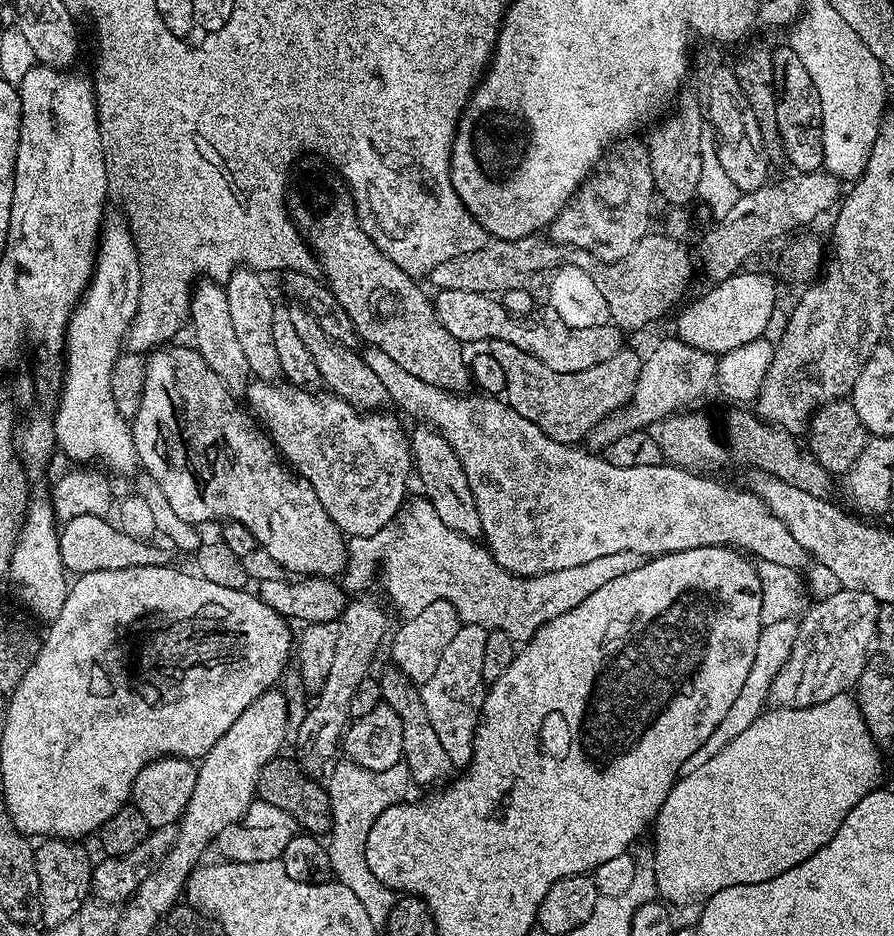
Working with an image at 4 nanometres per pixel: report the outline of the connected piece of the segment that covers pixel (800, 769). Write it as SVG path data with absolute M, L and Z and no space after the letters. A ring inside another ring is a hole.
M843 694L818 702L816 705L806 706L804 709L790 709L769 707L761 712L756 720L750 722L742 734L727 742L710 762L705 762L698 770L691 774L680 776L672 785L670 794L666 794L666 802L662 802L660 813L654 821L656 828L656 841L650 844L654 854L654 874L656 875L656 891L661 901L669 905L684 904L687 900L703 901L705 898L718 894L726 886L742 886L754 882L766 882L770 878L778 878L778 874L786 874L786 870L794 870L806 858L810 858L846 822L846 814L864 797L864 756L872 756L872 752L878 748L872 735L868 733L868 727L860 713L860 705L856 703L851 695Z

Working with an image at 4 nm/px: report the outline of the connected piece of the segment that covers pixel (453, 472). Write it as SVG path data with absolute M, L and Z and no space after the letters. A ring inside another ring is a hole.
M423 422L415 426L417 428L410 432L410 447L415 479L417 476L424 487L423 499L434 506L438 518L442 518L450 530L465 538L479 537L482 522L474 506L474 496L470 494L470 482L466 482L466 470L462 470L462 462L458 462L458 454L454 454L450 442L446 442L446 438L442 438L442 434L435 428Z

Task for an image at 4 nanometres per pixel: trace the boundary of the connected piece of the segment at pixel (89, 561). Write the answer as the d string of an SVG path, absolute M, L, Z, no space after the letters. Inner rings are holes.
M82 514L65 521L59 529L59 554L65 569L72 574L92 573L94 570L128 569L130 566L168 566L178 557L177 549L170 544L158 546L155 542L138 540L126 535L107 517Z

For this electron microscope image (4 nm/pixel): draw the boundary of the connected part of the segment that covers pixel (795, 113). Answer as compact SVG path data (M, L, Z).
M791 46L773 47L770 57L774 66L776 121L783 155L788 155L788 160L796 167L797 173L819 172L824 163L822 102L818 98L818 90L814 90L814 78L810 78L806 66L802 66L802 58L798 58Z

